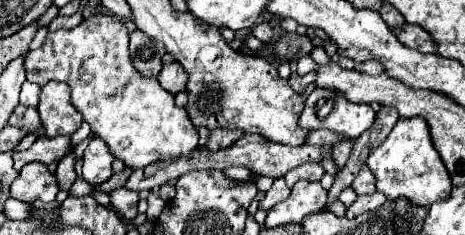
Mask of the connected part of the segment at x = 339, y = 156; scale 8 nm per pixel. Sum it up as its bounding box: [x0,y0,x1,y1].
[332,140,354,170]

